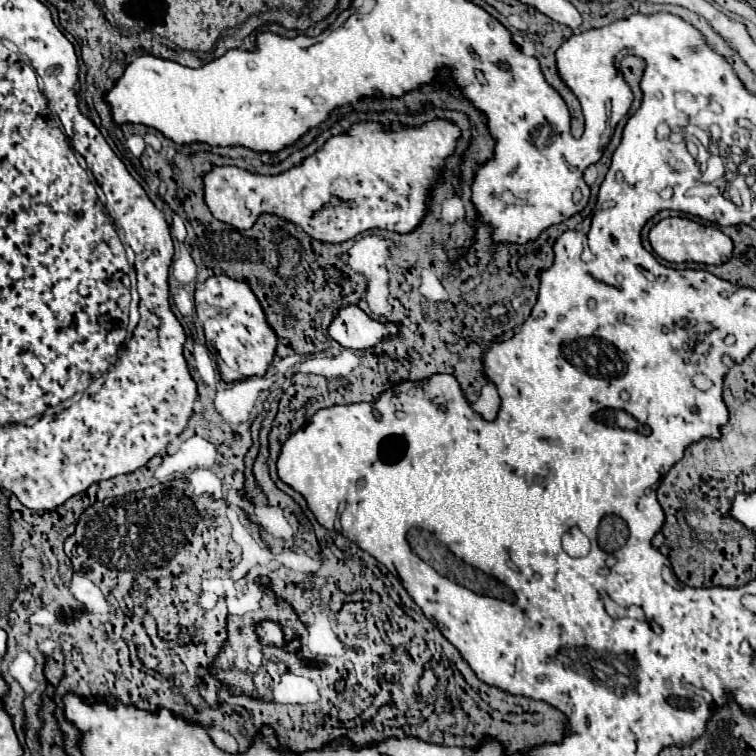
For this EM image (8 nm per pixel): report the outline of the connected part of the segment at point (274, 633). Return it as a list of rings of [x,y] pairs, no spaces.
[[[263,622],[261,624],[261,642],[263,644],[277,644],[277,646],[283,646],[283,634],[279,630],[279,626],[271,624],[271,622]]]

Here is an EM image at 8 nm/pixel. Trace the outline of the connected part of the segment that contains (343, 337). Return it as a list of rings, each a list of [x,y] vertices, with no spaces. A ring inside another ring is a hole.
[[[345,306],[339,310],[329,326],[329,334],[345,348],[363,350],[375,346],[383,338],[397,334],[395,324],[381,324],[363,314],[359,306]]]

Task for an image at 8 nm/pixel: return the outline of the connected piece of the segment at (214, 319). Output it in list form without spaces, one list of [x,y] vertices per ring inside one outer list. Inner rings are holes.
[[[217,276],[215,282],[205,282],[205,288],[195,290],[195,310],[203,324],[205,338],[215,346],[217,368],[227,382],[265,374],[275,354],[277,336],[267,326],[263,308],[245,282],[231,280],[229,276]]]

